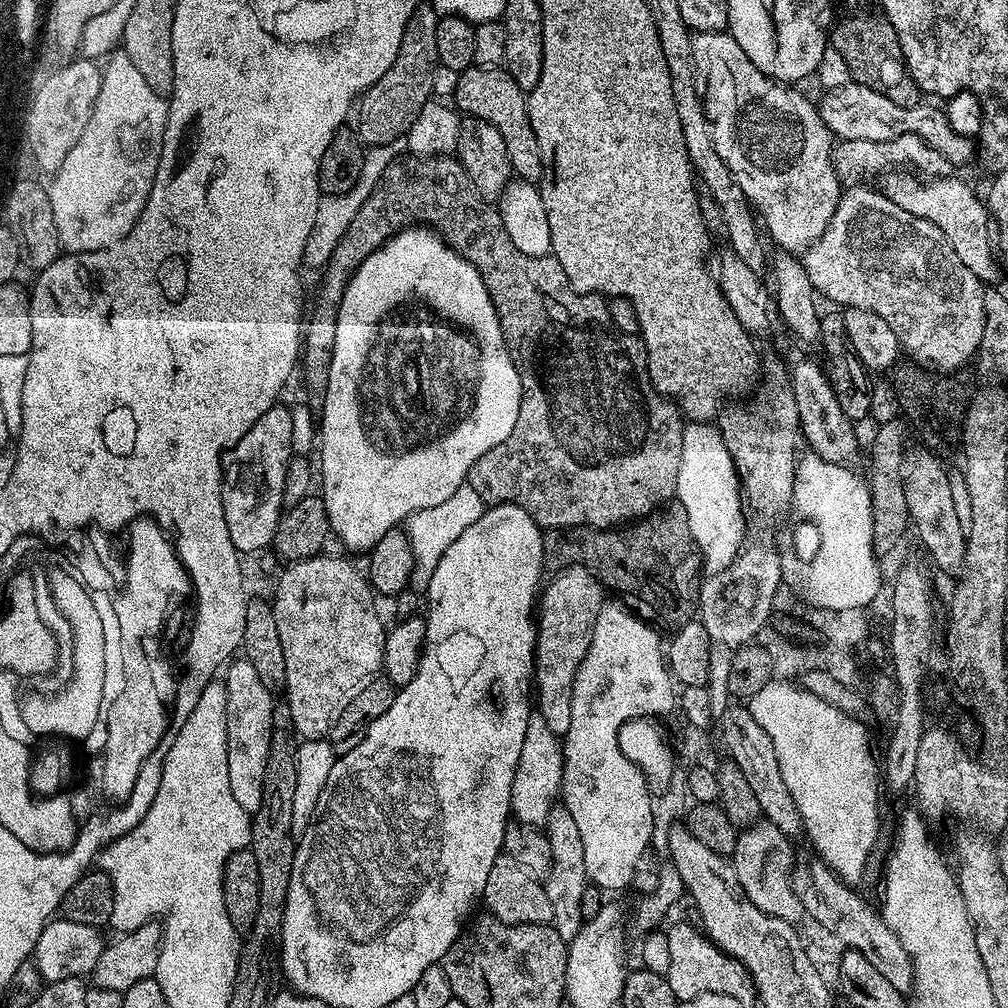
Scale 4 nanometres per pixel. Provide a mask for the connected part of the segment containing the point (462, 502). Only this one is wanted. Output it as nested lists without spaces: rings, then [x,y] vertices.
[[[465,482],[462,486],[458,486],[458,490],[454,490],[454,494],[450,494],[450,498],[446,498],[446,502],[438,502],[438,506],[423,508],[408,517],[406,531],[408,533],[412,557],[414,558],[410,581],[412,588],[417,590],[427,589],[430,578],[434,574],[434,566],[438,566],[438,562],[442,558],[444,551],[466,529],[474,526],[474,522],[478,522],[478,518],[485,511],[486,500],[482,495],[481,489],[470,486]]]

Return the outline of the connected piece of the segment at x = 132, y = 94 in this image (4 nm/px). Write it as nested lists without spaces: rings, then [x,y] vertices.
[[[123,50],[113,51],[103,61],[98,98],[86,130],[82,130],[82,138],[74,150],[66,154],[63,169],[54,176],[56,185],[48,192],[48,200],[56,214],[58,238],[65,253],[97,252],[105,246],[117,244],[120,237],[127,236],[128,229],[134,227],[152,189],[153,175],[158,170],[162,134],[167,121],[168,100],[144,84],[142,73],[134,70],[134,62],[128,60]]]

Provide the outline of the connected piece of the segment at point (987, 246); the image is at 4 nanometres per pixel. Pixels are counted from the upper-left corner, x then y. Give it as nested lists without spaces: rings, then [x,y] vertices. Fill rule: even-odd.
[[[891,171],[884,179],[882,191],[890,202],[902,206],[902,210],[910,210],[918,218],[926,218],[946,238],[946,242],[954,250],[958,262],[966,266],[970,274],[974,274],[984,286],[996,282],[1000,276],[1000,268],[996,265],[997,257],[994,255],[994,228],[990,223],[990,213],[985,201],[972,196],[972,188],[955,180],[955,175],[941,176],[929,179],[923,184],[920,180],[908,180],[905,171]],[[992,252],[993,256],[992,257]]]

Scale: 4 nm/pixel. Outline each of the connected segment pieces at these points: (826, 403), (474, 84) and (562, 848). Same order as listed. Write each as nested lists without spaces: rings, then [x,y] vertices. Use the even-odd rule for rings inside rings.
[[[796,360],[790,364],[788,373],[790,386],[794,390],[794,402],[798,404],[800,431],[805,445],[810,447],[811,455],[820,456],[832,464],[855,465],[855,460],[862,453],[862,447],[855,440],[854,421],[846,418],[838,402],[832,381],[823,367],[821,369],[812,360]]]
[[[473,66],[464,69],[455,77],[456,80],[456,101],[455,107],[459,109],[465,117],[475,118],[477,120],[485,120],[494,126],[498,126],[498,130],[506,138],[506,154],[510,154],[510,162],[512,163],[513,173],[519,179],[529,182],[539,181],[544,167],[540,161],[540,151],[538,150],[538,142],[534,138],[534,130],[530,126],[527,118],[520,120],[516,115],[521,115],[522,100],[516,96],[503,96],[504,91],[517,91],[518,85],[515,80],[508,78],[504,80],[496,80],[498,74],[496,68],[482,68]]]
[[[557,806],[550,810],[546,835],[550,842],[550,870],[546,877],[546,887],[550,906],[554,906],[552,915],[552,927],[564,941],[571,942],[578,934],[578,930],[586,921],[582,918],[579,905],[582,890],[588,887],[590,881],[586,874],[586,861],[582,851],[582,838],[578,835],[578,825],[574,823],[574,817],[570,810]]]

